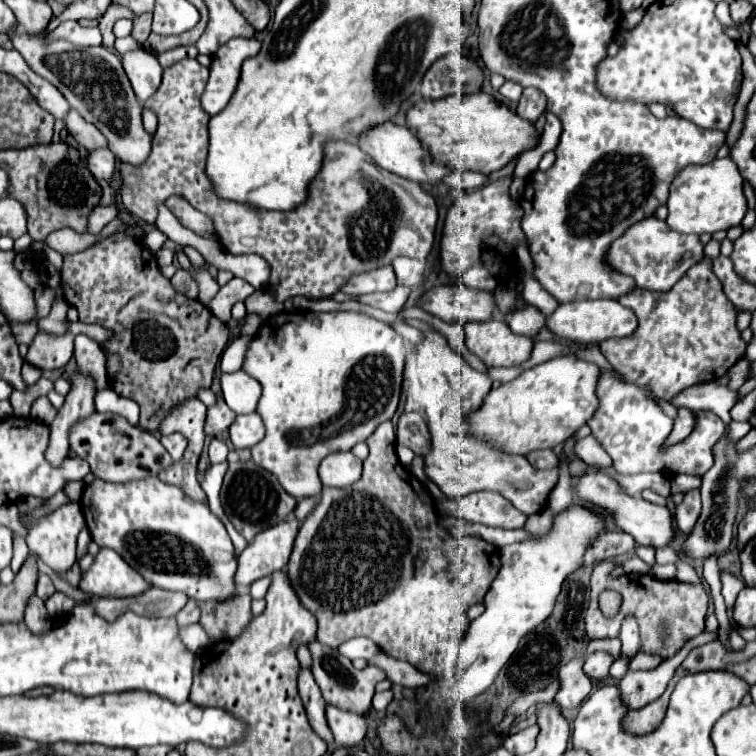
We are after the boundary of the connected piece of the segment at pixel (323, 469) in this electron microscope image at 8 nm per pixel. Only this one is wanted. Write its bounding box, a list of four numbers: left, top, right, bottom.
[320,452,362,488]

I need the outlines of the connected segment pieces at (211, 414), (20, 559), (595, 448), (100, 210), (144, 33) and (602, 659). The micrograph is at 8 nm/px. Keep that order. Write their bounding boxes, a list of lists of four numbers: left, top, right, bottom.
[[204,394,236,438],[10,536,28,572],[576,436,612,468],[88,206,116,234],[132,14,152,44],[584,652,614,680]]

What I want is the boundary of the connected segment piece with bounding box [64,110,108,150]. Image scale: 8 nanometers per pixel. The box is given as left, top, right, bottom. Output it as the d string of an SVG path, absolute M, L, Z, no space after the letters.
M70 110L68 116L66 116L66 128L68 132L72 134L72 138L84 146L86 150L96 150L96 148L108 148L108 140L104 140L102 132L88 124L86 120L82 120L82 116L76 112L76 110Z

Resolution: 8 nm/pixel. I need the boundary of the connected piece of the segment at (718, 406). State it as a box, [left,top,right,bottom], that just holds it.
[670,382,740,424]

